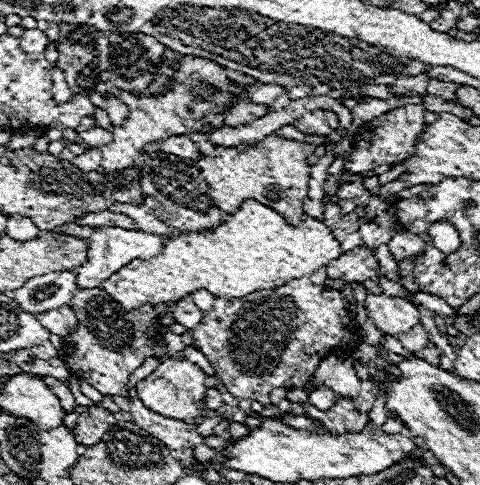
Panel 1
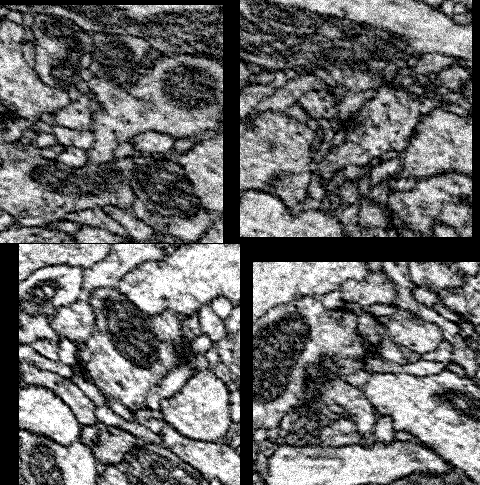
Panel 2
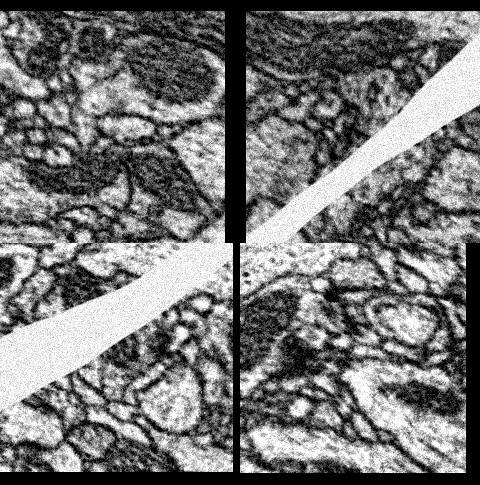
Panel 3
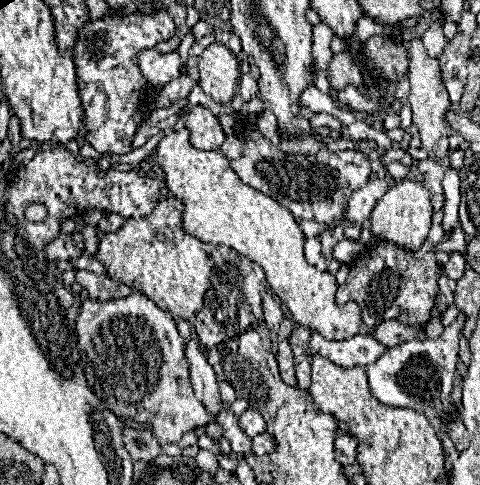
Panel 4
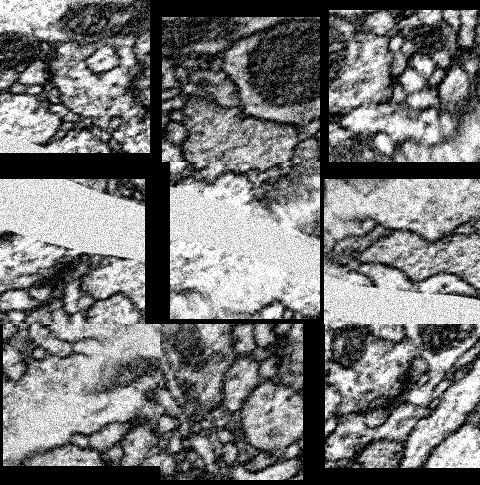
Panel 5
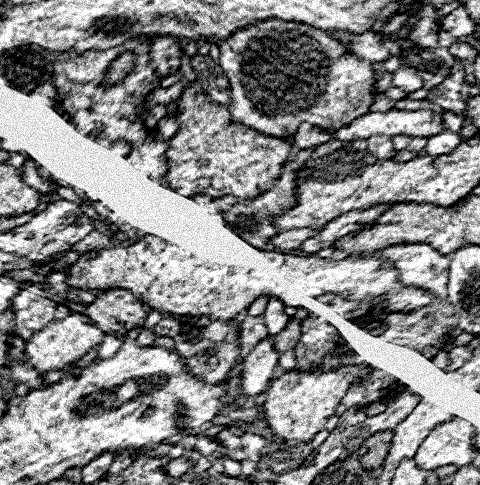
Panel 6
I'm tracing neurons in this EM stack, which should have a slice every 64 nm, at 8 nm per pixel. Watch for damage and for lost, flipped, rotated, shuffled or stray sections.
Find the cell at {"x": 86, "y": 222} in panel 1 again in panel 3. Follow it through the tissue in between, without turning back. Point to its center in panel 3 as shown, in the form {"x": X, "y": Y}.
{"x": 88, "y": 217}

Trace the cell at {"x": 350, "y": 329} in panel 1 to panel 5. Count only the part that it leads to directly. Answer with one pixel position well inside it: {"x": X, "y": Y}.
{"x": 199, "y": 351}

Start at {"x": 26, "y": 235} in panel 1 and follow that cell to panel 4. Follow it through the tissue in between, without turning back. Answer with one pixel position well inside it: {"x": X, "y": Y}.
{"x": 345, "y": 454}

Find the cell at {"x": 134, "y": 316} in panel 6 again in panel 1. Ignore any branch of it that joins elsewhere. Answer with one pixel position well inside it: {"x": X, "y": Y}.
{"x": 358, "y": 265}

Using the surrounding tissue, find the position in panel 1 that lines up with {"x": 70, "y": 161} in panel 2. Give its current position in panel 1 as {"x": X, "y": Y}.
{"x": 86, "y": 164}

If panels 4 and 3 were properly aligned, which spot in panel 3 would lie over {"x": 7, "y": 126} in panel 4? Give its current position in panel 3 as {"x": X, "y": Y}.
{"x": 475, "y": 140}

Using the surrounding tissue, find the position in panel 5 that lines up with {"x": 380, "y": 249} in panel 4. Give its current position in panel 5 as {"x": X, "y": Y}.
{"x": 290, "y": 376}

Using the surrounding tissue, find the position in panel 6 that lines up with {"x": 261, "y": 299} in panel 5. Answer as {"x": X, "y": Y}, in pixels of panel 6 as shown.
{"x": 250, "y": 298}

